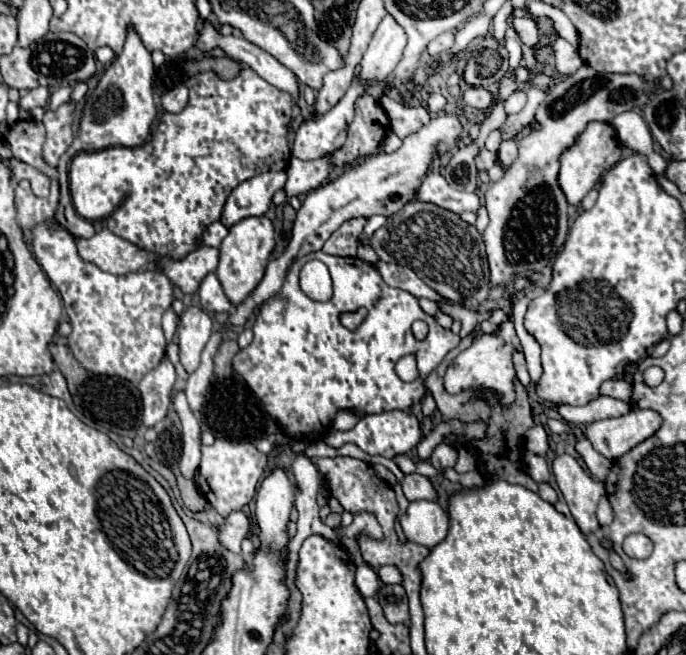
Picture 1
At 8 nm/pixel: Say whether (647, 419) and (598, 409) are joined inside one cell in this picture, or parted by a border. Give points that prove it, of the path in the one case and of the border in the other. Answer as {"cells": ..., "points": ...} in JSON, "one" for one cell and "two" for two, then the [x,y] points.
{"cells":"two","points":[[585,425],[592,424],[597,420],[604,420],[607,418],[624,416],[625,414],[629,413],[629,410],[631,410],[632,407]]}

